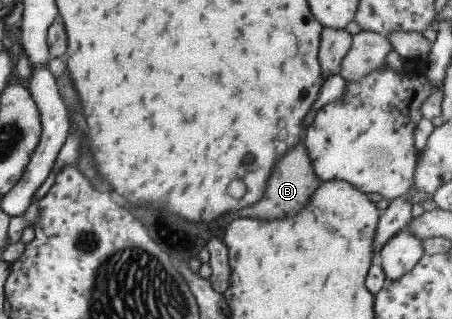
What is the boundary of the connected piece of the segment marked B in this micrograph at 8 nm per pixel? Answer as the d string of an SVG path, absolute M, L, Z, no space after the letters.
M299 142L297 146L293 146L291 150L287 150L273 166L271 176L267 180L267 190L263 192L261 200L257 200L255 204L255 218L263 218L263 220L281 220L285 216L293 216L297 214L301 208L305 208L305 204L309 202L311 194L315 192L315 188L319 186L322 180L319 180L313 174L313 168L309 164L307 152L303 148L303 144Z

